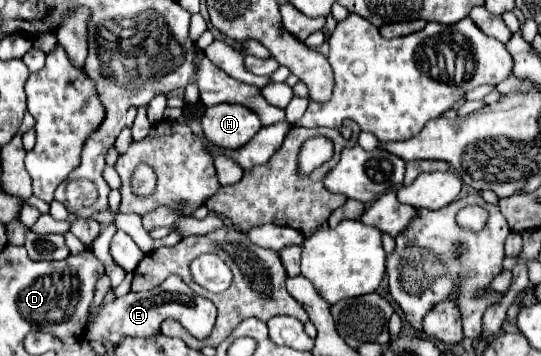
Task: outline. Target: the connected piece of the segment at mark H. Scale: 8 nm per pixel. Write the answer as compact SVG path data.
M216 104L202 118L204 134L218 146L240 148L262 128L260 118L242 104Z

